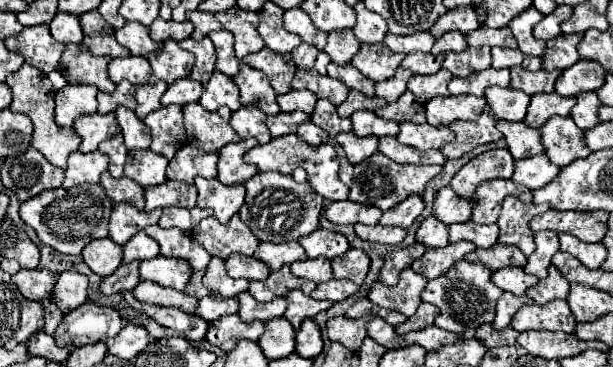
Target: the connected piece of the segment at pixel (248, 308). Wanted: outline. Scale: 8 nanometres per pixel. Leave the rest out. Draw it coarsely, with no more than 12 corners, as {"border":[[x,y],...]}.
{"border":[[247,291],[237,295],[245,323],[269,321],[285,313],[285,299],[255,301]]}

